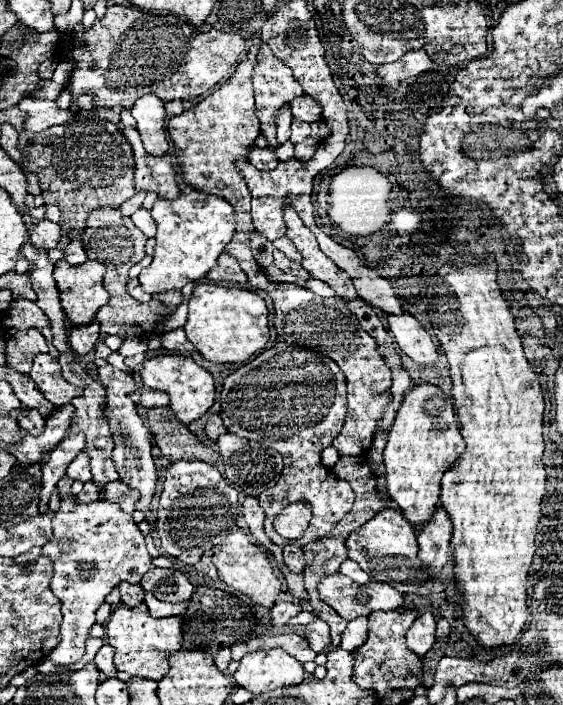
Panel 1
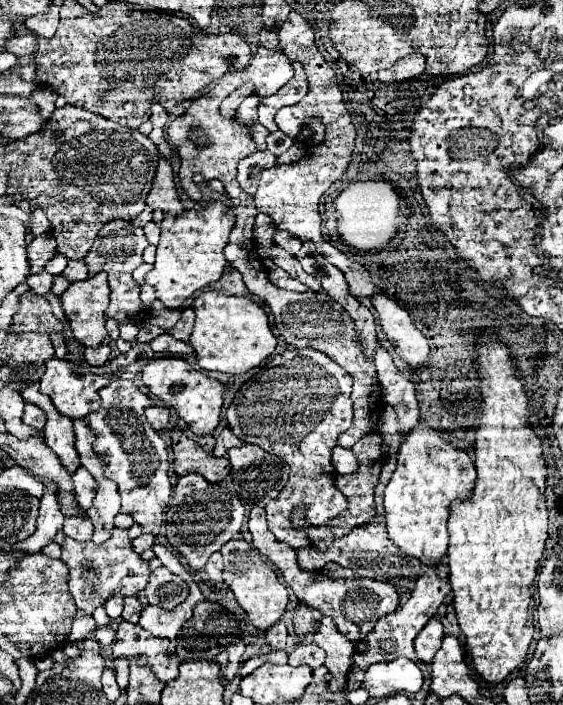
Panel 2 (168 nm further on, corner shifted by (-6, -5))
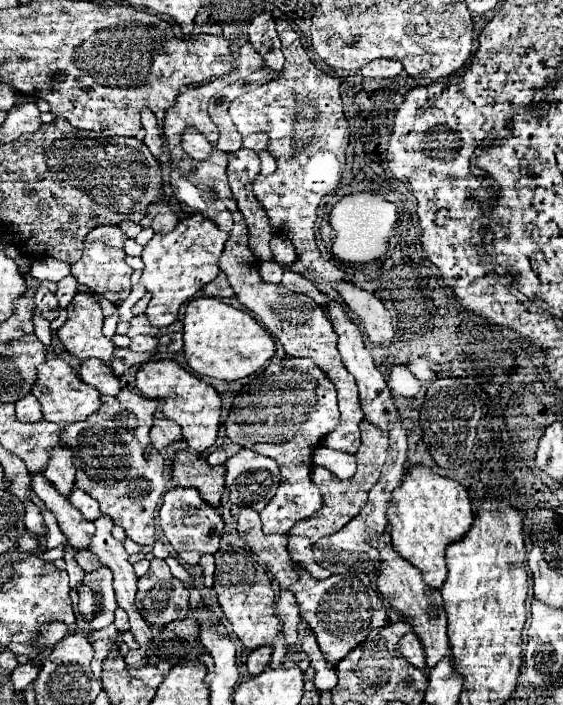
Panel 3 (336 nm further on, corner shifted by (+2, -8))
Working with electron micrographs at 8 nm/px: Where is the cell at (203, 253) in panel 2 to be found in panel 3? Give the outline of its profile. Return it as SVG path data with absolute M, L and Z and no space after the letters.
M193 214L181 220L169 234L155 234L151 242L143 248L141 260L145 264L141 274L141 284L153 294L147 308L149 324L155 328L165 328L175 322L181 304L191 300L205 284L219 274L219 256L227 242L227 234L219 230L205 216Z

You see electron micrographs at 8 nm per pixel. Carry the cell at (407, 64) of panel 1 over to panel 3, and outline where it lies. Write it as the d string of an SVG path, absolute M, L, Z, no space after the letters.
M389 58L375 59L360 69L363 77L373 79L393 78L403 72L403 66Z

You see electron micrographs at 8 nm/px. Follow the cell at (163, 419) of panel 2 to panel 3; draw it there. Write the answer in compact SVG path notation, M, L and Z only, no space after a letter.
M155 418L153 428L151 428L151 442L157 450L163 450L169 444L179 442L179 440L183 440L183 434L177 424L173 424L167 418Z

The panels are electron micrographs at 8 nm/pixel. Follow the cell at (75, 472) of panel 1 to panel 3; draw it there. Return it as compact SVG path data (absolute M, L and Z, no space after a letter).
M75 488L69 496L69 502L83 514L85 520L97 520L97 516L101 516L101 510L99 510L99 504L97 500L93 500L89 494L85 494L83 490Z

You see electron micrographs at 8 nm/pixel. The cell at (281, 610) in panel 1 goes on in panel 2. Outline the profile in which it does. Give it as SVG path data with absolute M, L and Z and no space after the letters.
M277 621L267 631L267 643L271 645L273 651L277 651L277 649L285 649L285 645L287 645L285 641L287 641L287 625L283 621Z

